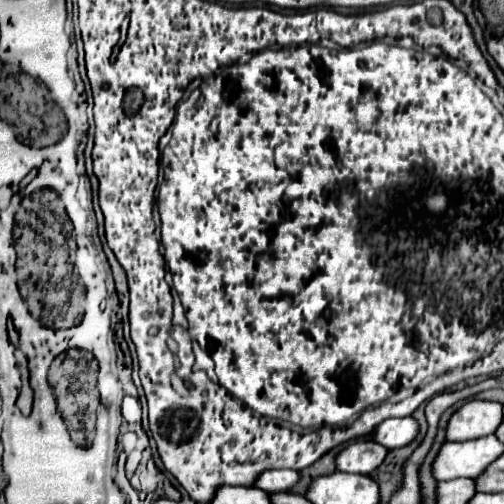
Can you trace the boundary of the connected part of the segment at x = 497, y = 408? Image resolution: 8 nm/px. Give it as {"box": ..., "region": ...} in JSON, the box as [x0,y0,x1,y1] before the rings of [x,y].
{"box":[446,401,502,441],"region":[[[468,401],[458,407],[446,427],[448,441],[466,441],[490,435],[502,423],[502,405],[494,401]]]}

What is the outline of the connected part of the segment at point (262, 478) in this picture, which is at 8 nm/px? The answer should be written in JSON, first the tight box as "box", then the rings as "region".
{"box":[254,469,300,493],"region":[[[266,469],[262,475],[256,477],[254,487],[266,491],[266,493],[276,493],[276,491],[288,491],[298,483],[300,475],[298,471],[292,469]]]}

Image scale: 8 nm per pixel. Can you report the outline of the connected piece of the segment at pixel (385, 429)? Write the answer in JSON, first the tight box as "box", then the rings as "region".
{"box":[372,417,418,449],"region":[[[412,417],[386,419],[372,431],[372,439],[386,449],[398,449],[408,445],[418,433],[418,423]]]}

